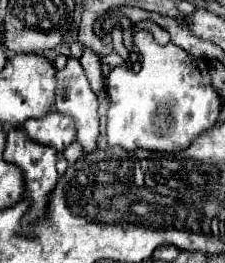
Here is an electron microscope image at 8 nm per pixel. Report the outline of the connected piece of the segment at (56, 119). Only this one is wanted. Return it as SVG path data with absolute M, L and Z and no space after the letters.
M50 112L38 120L26 120L24 126L18 128L24 130L30 140L44 146L54 146L58 152L74 140L74 122L70 116L60 112Z

